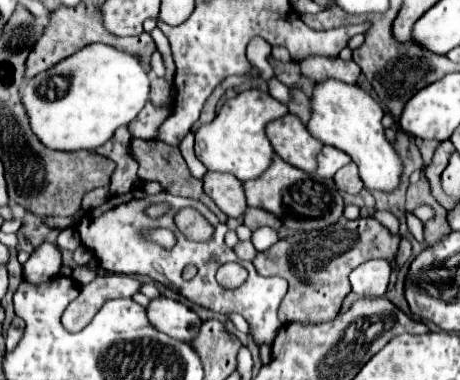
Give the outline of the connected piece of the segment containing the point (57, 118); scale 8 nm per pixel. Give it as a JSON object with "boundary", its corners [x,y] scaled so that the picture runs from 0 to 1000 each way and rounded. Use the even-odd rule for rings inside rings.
{"boundary":[[[200,113],[122,176],[57,213],[48,229],[48,271],[74,355],[104,392],[204,397],[222,387],[261,329],[278,329],[309,292],[322,245],[326,208],[300,150],[226,113]]]}

